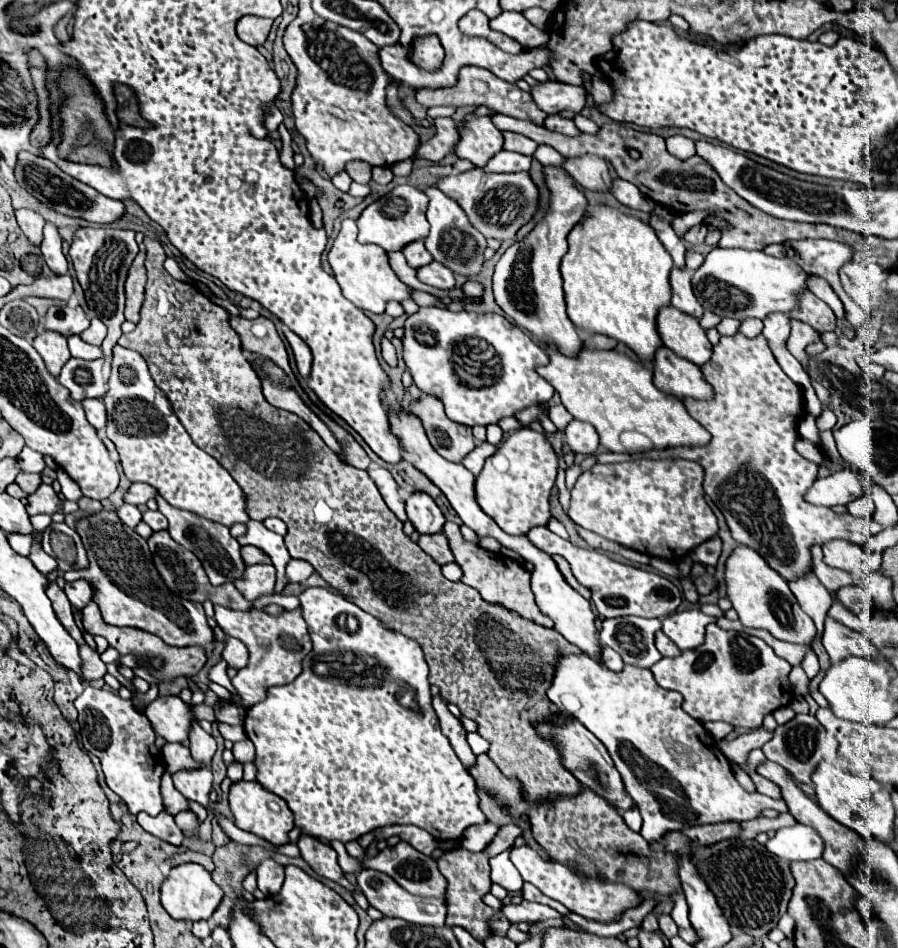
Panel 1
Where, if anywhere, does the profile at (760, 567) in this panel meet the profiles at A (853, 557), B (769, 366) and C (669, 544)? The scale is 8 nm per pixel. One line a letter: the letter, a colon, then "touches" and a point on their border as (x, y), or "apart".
A: apart
B: touches (765, 560)
C: apart

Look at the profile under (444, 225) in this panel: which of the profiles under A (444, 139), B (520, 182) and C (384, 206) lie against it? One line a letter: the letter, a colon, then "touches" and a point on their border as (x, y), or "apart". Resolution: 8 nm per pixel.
A: apart
B: touches (463, 210)
C: touches (425, 213)

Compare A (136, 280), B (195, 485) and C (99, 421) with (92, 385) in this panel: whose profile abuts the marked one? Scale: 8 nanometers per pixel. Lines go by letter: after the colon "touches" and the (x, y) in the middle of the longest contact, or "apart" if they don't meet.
A: apart
B: touches (106, 390)
C: touches (91, 397)

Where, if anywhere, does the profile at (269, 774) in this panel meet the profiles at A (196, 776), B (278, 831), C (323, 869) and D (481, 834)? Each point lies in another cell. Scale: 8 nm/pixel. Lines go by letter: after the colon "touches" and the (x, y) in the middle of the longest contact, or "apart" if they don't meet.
A: apart
B: touches (280, 797)
C: touches (310, 835)
D: touches (471, 825)

